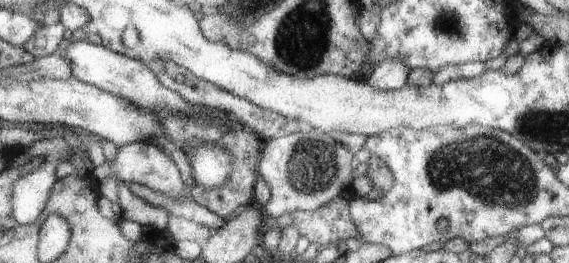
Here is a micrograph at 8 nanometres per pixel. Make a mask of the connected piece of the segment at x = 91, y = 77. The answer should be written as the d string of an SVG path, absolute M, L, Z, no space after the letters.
M87 40L71 42L65 50L59 50L63 58L69 60L75 78L82 82L97 86L105 92L111 92L119 98L129 100L133 106L143 110L145 114L153 114L155 118L161 118L161 114L167 112L187 112L187 114L199 114L201 110L189 102L185 102L177 92L171 88L165 88L159 78L143 64L140 59L133 59L125 54L114 52L104 45L95 45Z

